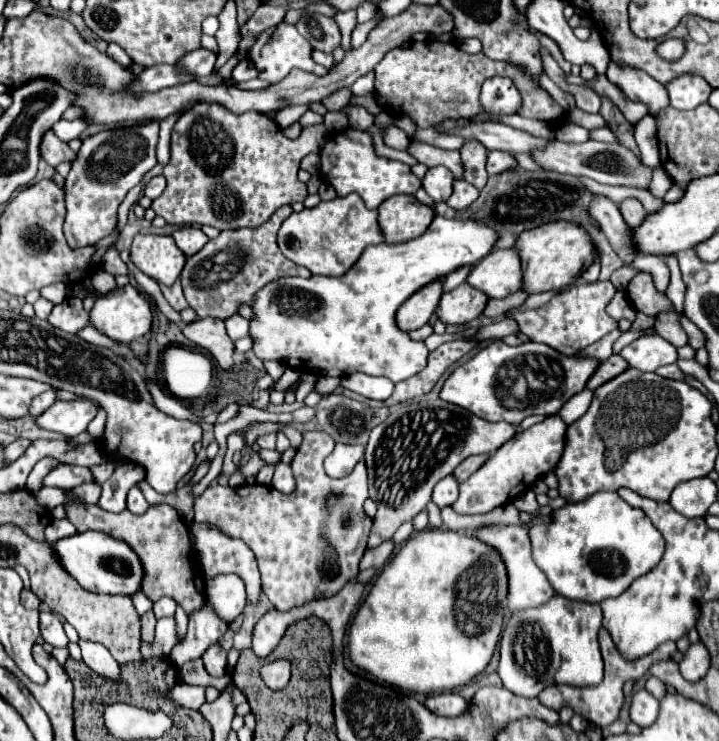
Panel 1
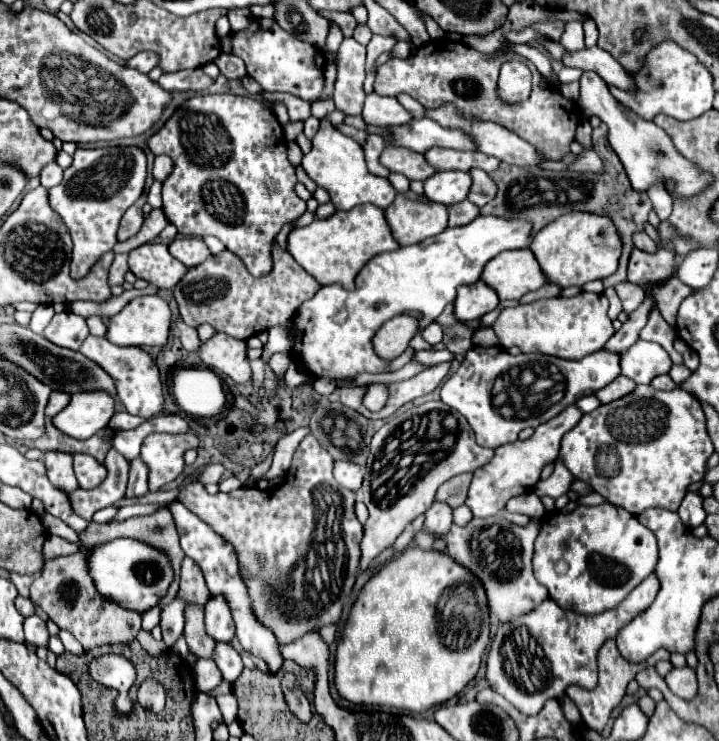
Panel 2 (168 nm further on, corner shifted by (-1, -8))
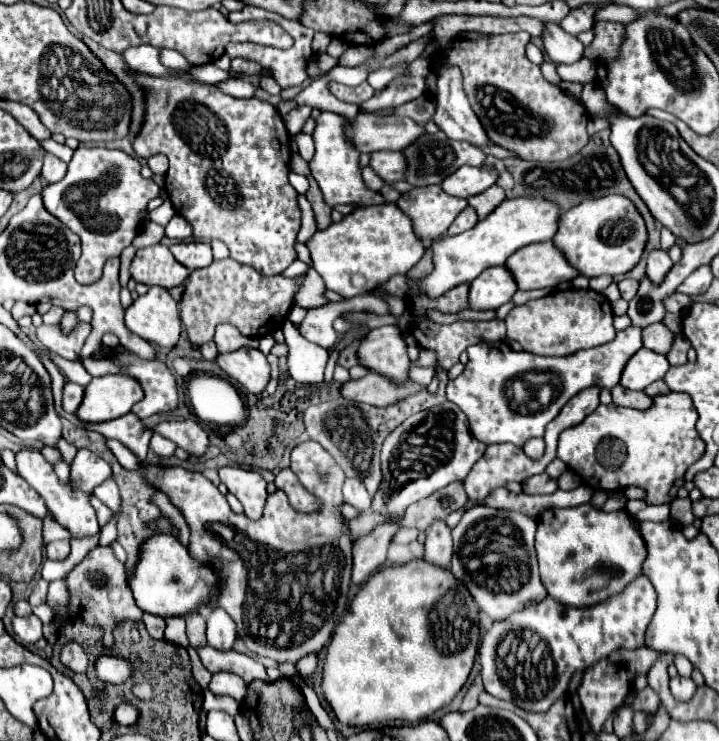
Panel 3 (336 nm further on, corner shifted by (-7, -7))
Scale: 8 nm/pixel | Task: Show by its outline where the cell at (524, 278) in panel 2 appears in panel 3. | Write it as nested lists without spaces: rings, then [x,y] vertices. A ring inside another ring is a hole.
[[[552,242],[520,248],[520,252],[514,252],[506,260],[506,268],[516,280],[518,290],[554,288],[562,282],[572,282],[578,276]]]

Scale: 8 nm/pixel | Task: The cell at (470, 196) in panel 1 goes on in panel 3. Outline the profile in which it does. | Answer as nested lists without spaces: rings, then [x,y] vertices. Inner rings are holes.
[[[466,206],[466,208],[456,216],[456,220],[452,222],[452,226],[448,228],[448,234],[454,236],[454,234],[460,234],[460,232],[464,232],[464,230],[470,230],[476,222],[478,222],[476,210],[474,210],[472,206]]]

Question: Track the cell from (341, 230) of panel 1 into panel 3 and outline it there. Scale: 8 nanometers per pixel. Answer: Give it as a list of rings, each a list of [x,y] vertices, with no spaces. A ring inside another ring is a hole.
[[[396,204],[366,206],[350,212],[330,228],[318,230],[306,242],[312,258],[312,268],[322,276],[328,290],[344,298],[370,292],[376,284],[394,274],[406,274],[424,254],[424,242],[414,234],[410,218]]]

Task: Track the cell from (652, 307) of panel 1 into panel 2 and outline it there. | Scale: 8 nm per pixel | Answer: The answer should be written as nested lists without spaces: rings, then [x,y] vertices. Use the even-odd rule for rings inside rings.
[[[622,281],[622,283],[614,285],[614,289],[616,289],[616,293],[618,293],[620,301],[622,301],[624,313],[632,313],[642,303],[644,293],[642,293],[642,289],[638,289],[638,285],[632,285],[628,281]]]

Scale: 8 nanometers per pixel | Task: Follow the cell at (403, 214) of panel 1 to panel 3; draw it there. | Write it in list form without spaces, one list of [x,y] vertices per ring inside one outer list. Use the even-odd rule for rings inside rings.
[[[440,186],[414,188],[402,194],[396,204],[412,220],[416,236],[424,242],[442,238],[454,218],[468,206],[466,200],[448,196]]]

